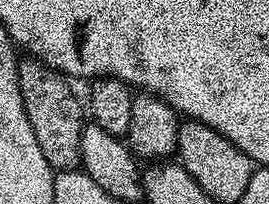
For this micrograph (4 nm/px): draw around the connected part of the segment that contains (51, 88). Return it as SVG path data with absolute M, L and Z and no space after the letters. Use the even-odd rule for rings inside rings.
M33 58L19 61L18 81L25 112L46 160L58 168L73 167L81 159L80 138L86 125L86 116L83 103L81 106L69 85L71 83L63 74Z

